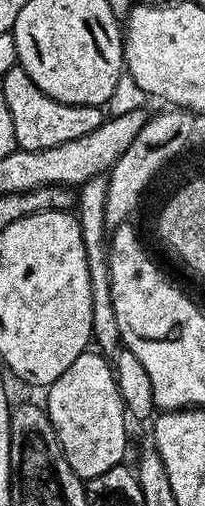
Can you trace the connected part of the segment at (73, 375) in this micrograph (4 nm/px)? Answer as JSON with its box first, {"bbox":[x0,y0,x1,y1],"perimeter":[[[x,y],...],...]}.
{"bbox":[46,350,130,482],"perimeter":[[[96,350],[78,354],[78,358],[74,358],[74,362],[66,366],[62,378],[48,385],[46,395],[48,395],[46,411],[54,426],[54,434],[62,446],[66,462],[70,462],[70,470],[74,470],[76,476],[87,482],[98,478],[98,474],[106,474],[106,470],[122,463],[125,459],[124,451],[128,448],[130,420],[125,413],[124,403],[116,386],[116,373],[109,357]]]}

